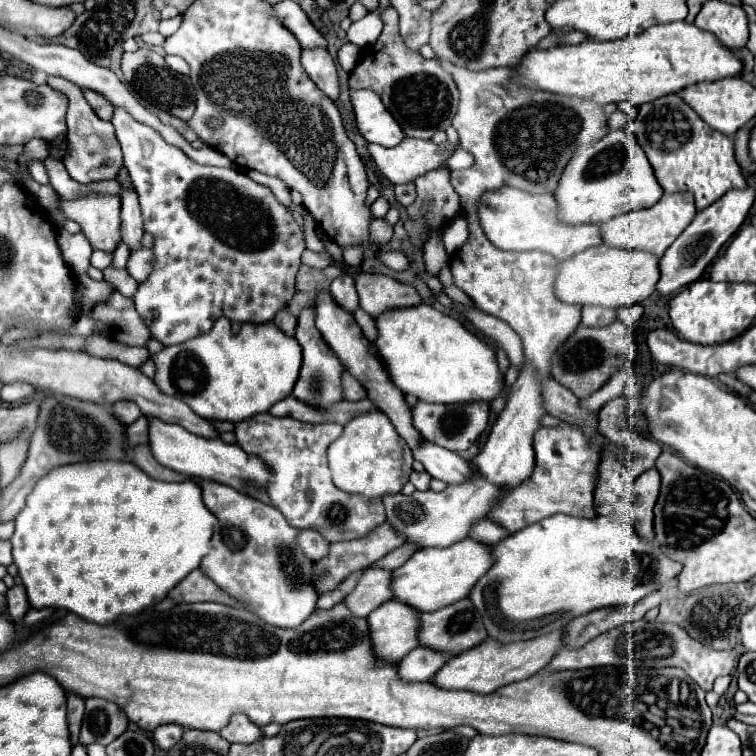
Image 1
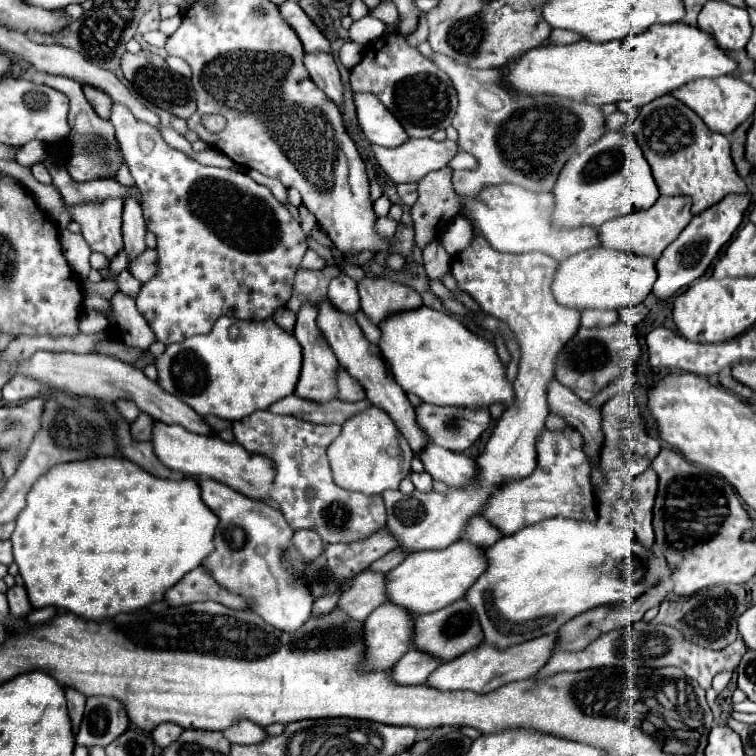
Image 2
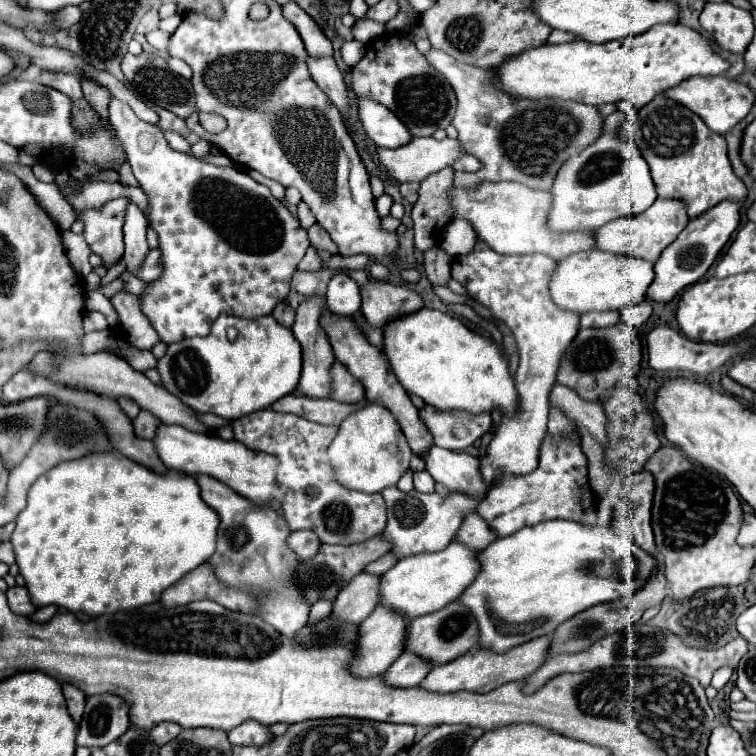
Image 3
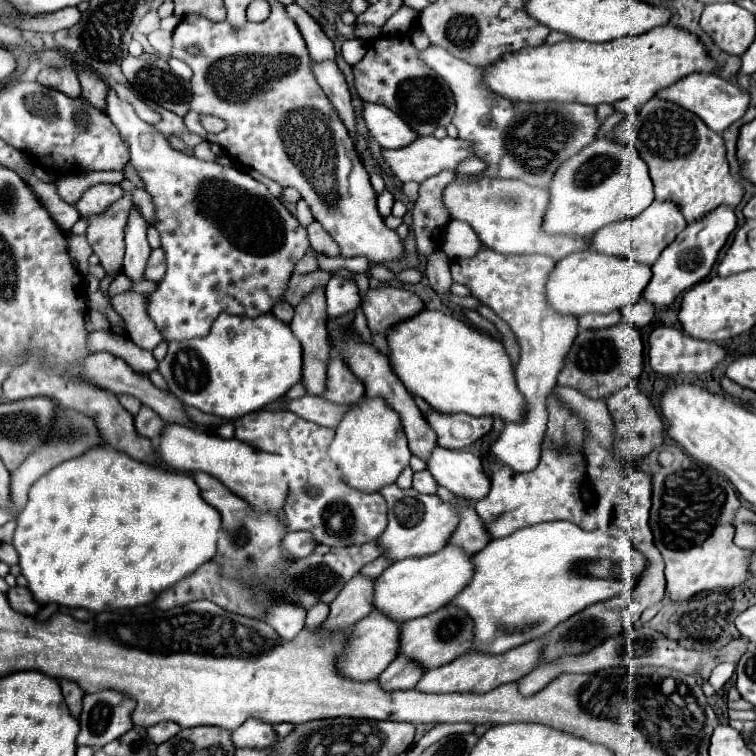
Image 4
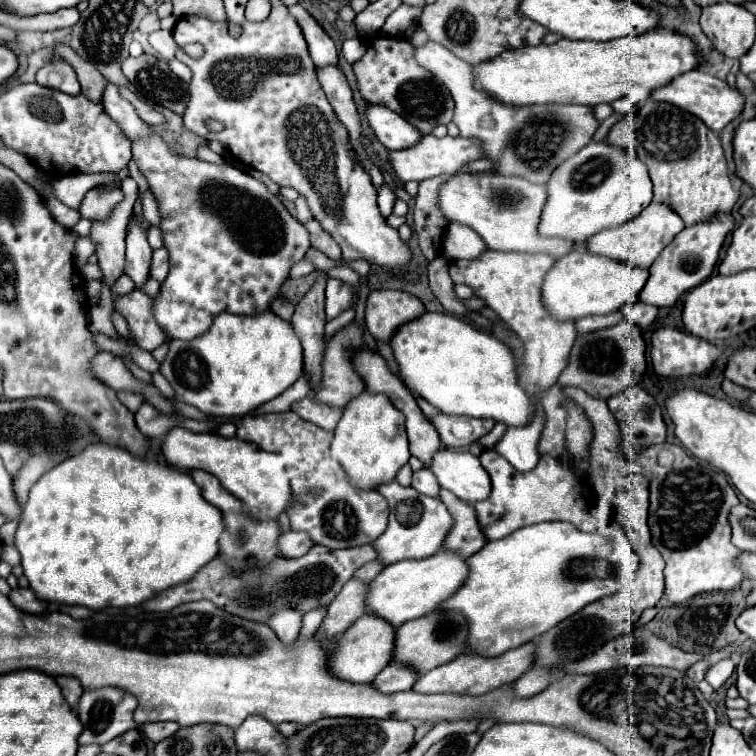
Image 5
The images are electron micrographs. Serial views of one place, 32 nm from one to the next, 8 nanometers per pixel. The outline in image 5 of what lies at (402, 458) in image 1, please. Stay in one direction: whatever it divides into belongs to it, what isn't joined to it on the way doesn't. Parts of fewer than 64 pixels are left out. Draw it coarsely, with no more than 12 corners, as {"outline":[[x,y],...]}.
{"outline":[[386,394],[346,404],[330,446],[358,488],[408,462],[404,414]]}

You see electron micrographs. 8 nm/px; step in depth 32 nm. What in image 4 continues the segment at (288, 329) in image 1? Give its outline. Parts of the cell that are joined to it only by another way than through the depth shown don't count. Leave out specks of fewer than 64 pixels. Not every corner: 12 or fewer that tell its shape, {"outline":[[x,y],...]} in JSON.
{"outline":[[278,300],[272,314],[282,322],[290,322],[294,316],[286,300]]}

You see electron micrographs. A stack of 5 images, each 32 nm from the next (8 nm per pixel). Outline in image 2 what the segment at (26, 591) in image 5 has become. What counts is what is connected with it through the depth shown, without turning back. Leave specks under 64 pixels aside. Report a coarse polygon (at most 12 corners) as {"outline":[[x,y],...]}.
{"outline":[[26,588],[6,592],[12,616],[28,616],[32,604]]}

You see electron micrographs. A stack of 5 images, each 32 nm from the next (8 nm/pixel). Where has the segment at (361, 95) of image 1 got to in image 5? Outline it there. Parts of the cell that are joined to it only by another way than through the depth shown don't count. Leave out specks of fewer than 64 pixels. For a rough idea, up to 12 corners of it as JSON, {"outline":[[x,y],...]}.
{"outline":[[384,106],[368,122],[388,150],[412,148],[422,132]]}

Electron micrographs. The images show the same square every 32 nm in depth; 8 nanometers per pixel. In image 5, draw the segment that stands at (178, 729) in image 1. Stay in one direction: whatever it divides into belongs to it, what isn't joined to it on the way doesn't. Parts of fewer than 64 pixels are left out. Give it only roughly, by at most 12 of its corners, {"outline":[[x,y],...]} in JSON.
{"outline":[[176,722],[140,724],[142,734],[160,742],[180,726]]}

